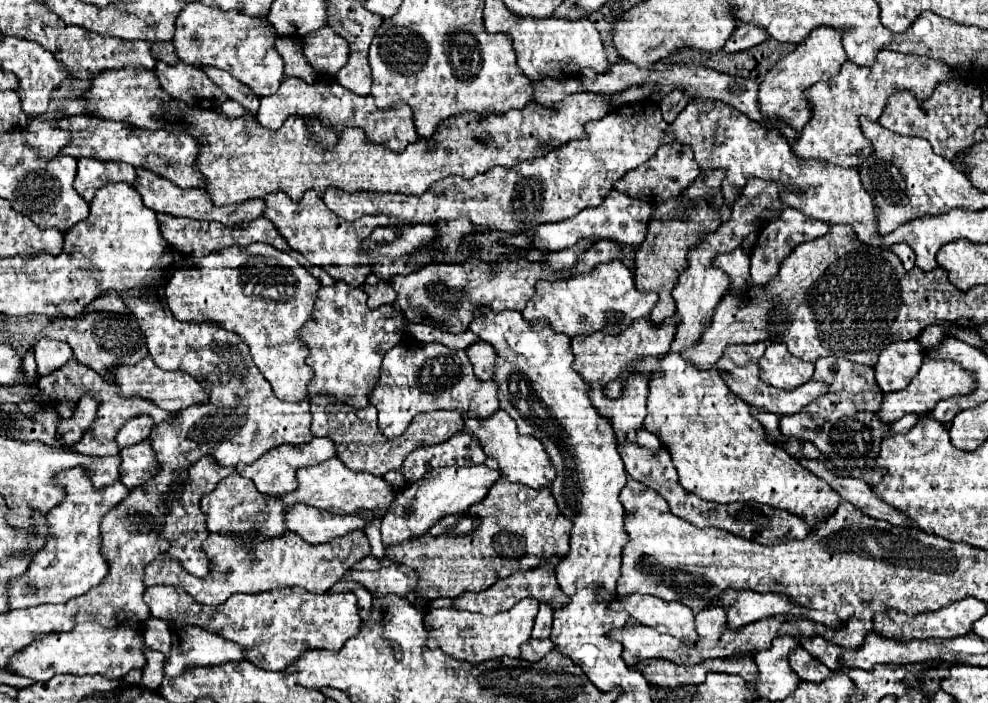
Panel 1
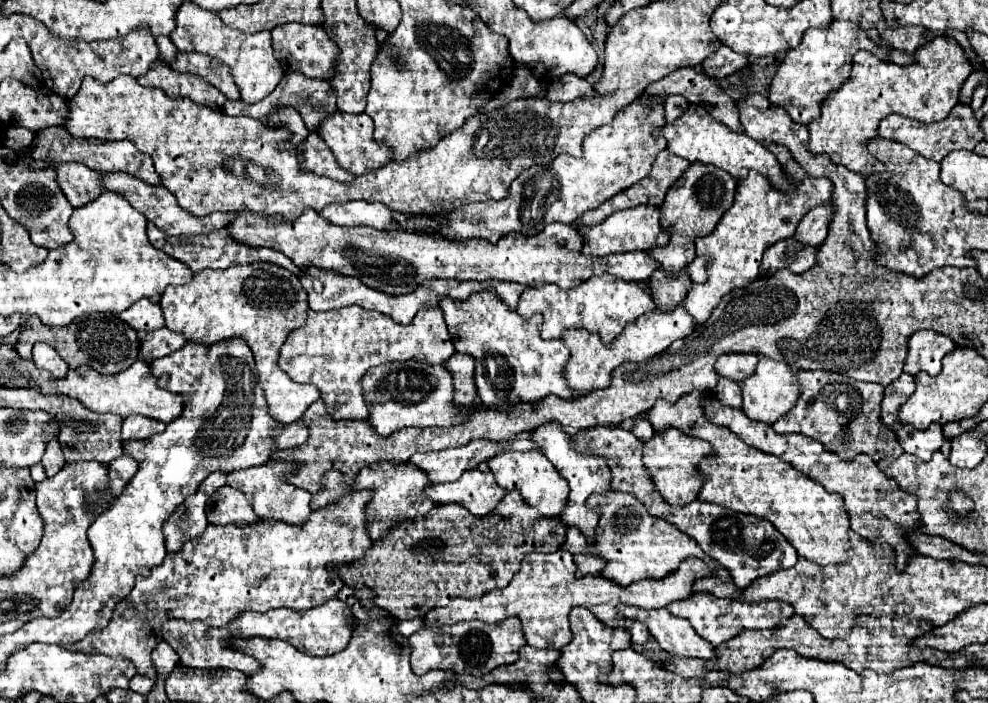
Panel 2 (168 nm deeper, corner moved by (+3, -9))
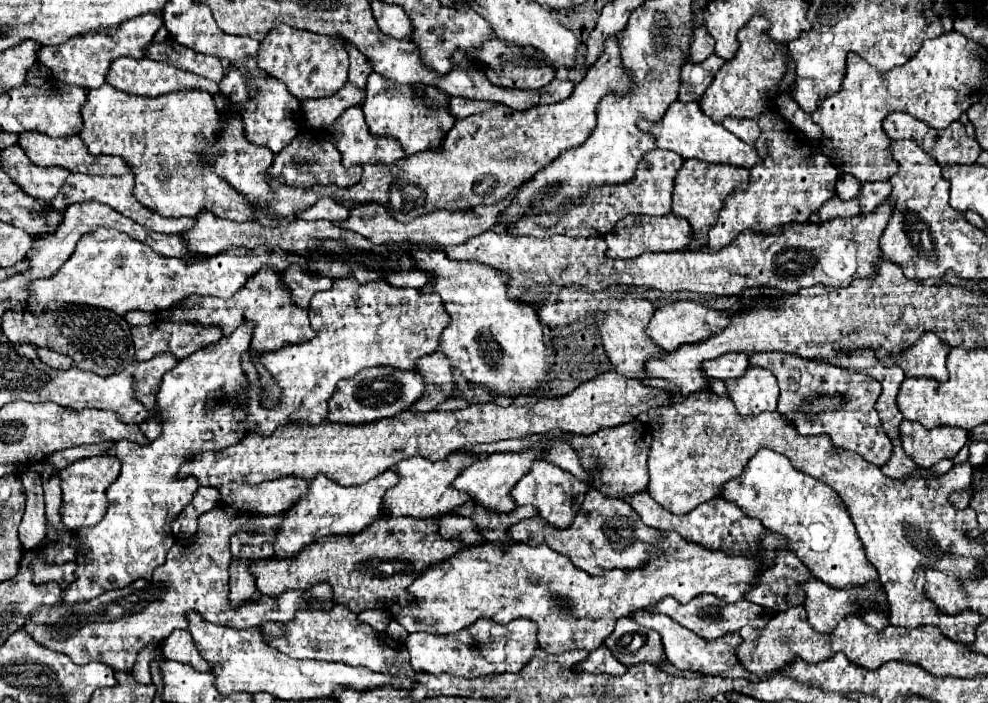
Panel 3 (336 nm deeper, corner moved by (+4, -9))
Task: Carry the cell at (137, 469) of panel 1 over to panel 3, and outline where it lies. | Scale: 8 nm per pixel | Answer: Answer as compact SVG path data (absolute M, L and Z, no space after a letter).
M113 455L81 459L81 461L75 461L73 465L65 467L63 471L59 471L61 491L63 491L63 501L61 501L59 513L61 513L63 525L69 527L71 531L79 531L81 527L97 525L97 521L101 521L101 517L105 515L105 509L107 509L105 491L119 477L119 471L121 471L121 461Z

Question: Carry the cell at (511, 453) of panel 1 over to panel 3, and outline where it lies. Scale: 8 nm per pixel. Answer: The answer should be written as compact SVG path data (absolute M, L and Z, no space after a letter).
M535 461L531 471L511 489L511 497L517 505L533 505L547 525L555 529L567 529L567 525L573 523L573 517L577 515L587 489L589 485L585 481L577 481L577 477L565 473L561 467L549 465L547 461Z

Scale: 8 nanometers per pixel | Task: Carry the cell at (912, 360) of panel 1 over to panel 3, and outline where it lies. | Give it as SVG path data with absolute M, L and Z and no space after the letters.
M903 421L901 441L905 453L923 469L929 469L941 459L953 459L969 441L969 431L958 427L941 426L931 430L923 425Z

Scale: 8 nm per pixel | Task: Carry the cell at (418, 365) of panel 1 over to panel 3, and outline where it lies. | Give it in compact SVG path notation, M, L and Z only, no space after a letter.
M373 367L357 373L353 379L339 381L333 397L329 399L329 423L347 423L347 425L365 425L385 417L395 417L409 409L425 391L423 379L417 371L401 371L393 367Z

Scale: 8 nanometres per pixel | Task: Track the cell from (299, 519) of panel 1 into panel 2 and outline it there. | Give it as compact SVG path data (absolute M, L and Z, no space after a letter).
M270 461L260 467L250 467L250 469L228 473L228 485L234 485L234 489L240 489L246 495L246 499L250 501L250 505L258 517L292 523L292 525L304 525L308 521L308 515L312 512L310 509L312 496L308 491L300 489L288 481L292 477L294 469L296 469L294 463Z

